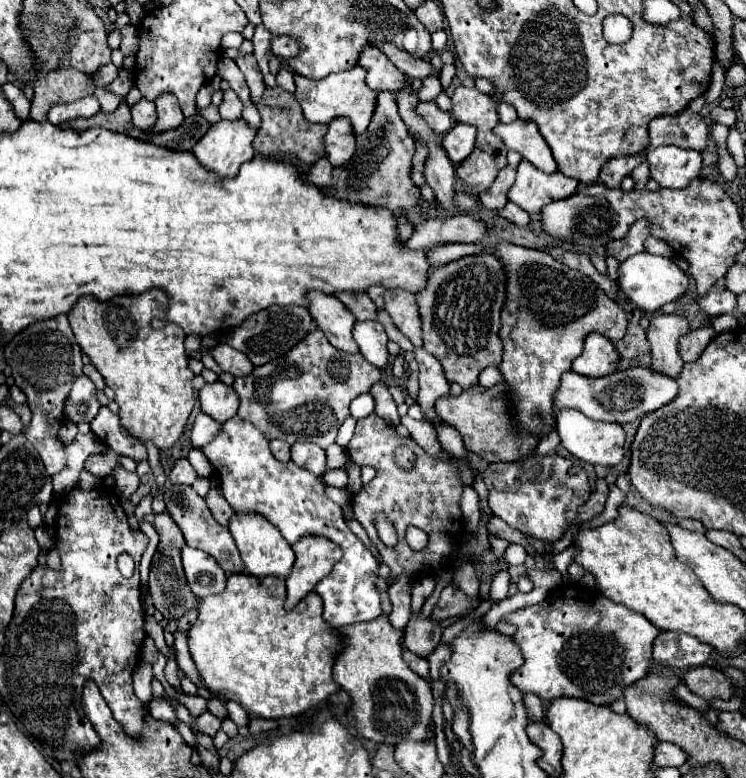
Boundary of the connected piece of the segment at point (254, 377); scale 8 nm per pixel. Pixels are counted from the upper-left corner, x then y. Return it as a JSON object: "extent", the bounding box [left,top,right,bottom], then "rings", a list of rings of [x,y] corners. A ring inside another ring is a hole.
{"extent":[232,328,380,448],"rings":[[[314,328],[310,330],[290,352],[286,352],[282,358],[276,358],[264,366],[254,368],[248,376],[240,376],[234,380],[232,388],[236,390],[240,398],[238,416],[254,422],[256,428],[260,428],[266,438],[284,438],[284,442],[294,444],[300,438],[310,438],[318,442],[322,448],[328,448],[338,434],[338,428],[342,422],[350,416],[348,406],[350,402],[368,392],[372,384],[380,380],[380,370],[364,360],[362,354],[344,354],[336,350],[324,336],[322,330]]]}

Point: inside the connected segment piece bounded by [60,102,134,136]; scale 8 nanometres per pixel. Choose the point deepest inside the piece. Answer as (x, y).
(120, 121)

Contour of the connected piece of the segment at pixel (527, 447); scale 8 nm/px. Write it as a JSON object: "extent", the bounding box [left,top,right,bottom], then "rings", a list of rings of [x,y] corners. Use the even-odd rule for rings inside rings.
{"extent":[436,384,538,462],"rings":[[[480,384],[470,386],[460,396],[444,396],[436,402],[436,414],[454,426],[462,438],[468,452],[474,452],[482,456],[486,462],[516,462],[524,456],[528,456],[538,440],[524,434],[514,434],[514,424],[508,414],[508,400],[506,400],[506,386],[496,384],[492,388],[482,388]]]}

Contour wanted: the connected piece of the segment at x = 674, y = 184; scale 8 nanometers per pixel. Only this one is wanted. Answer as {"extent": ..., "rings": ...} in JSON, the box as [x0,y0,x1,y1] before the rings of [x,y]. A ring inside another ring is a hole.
{"extent":[646,146,702,188],"rings":[[[658,146],[646,150],[650,164],[650,178],[662,188],[686,188],[700,176],[702,156],[698,150],[684,150],[678,146]]]}

